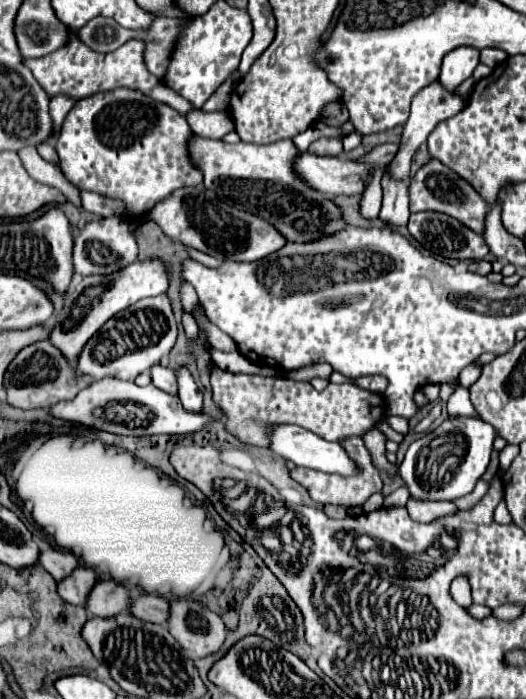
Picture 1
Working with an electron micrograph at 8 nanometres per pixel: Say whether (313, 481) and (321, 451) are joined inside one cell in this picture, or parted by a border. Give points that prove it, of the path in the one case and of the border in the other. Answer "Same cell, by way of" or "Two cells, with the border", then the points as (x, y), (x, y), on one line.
Two cells, with the border (296, 467), (304, 467), (312, 470), (317, 470), (320, 472), (327, 472), (328, 474), (339, 474), (340, 476), (343, 476)

